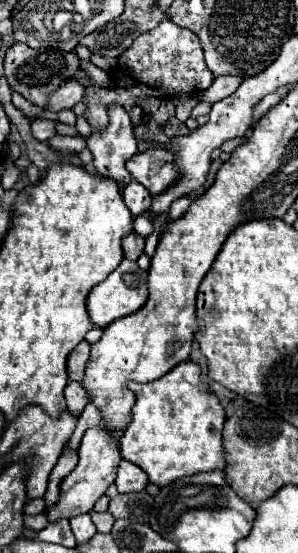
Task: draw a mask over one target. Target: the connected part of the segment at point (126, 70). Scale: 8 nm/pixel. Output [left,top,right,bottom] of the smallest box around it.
[77,19,213,129]

